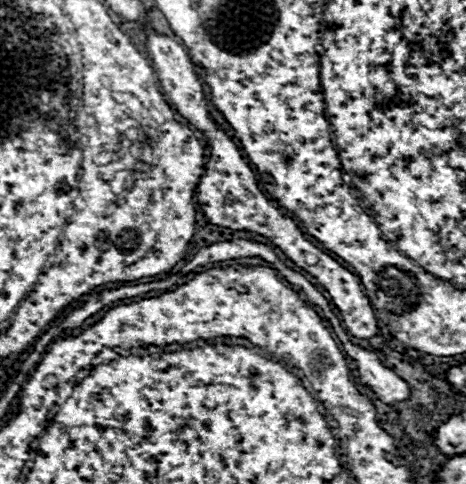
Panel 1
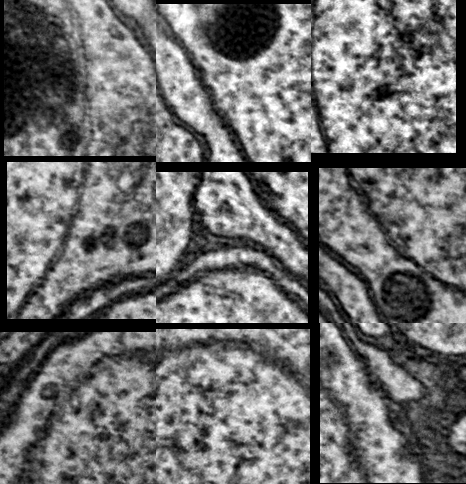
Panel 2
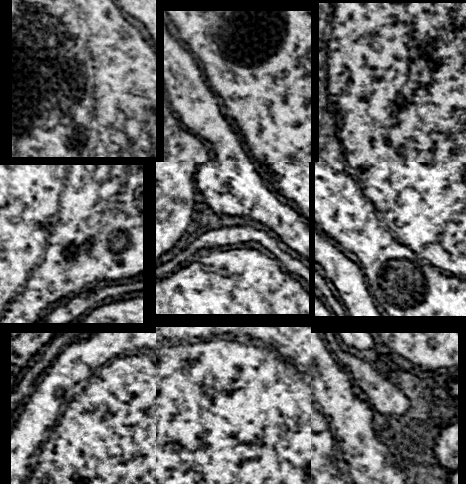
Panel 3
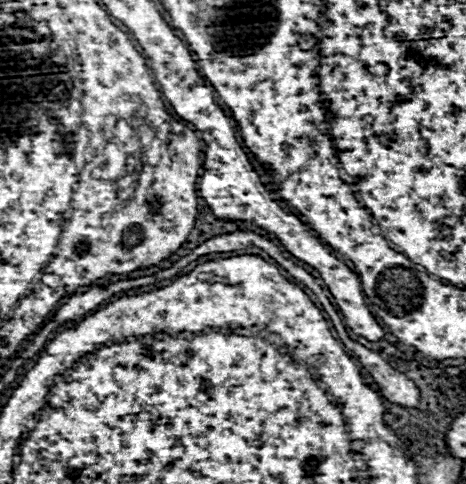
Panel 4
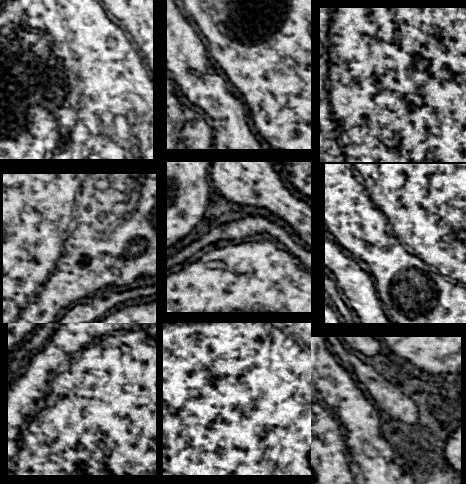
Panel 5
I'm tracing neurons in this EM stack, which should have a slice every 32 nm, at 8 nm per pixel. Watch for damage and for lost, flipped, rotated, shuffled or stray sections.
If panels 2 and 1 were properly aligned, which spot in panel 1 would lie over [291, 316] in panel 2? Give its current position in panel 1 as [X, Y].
[295, 306]

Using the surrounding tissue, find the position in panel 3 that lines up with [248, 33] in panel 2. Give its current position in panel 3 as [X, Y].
[256, 39]

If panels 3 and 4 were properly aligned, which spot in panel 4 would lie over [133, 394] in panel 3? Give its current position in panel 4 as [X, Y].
[122, 384]

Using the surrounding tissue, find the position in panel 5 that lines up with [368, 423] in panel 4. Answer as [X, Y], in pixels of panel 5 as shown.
[363, 436]

